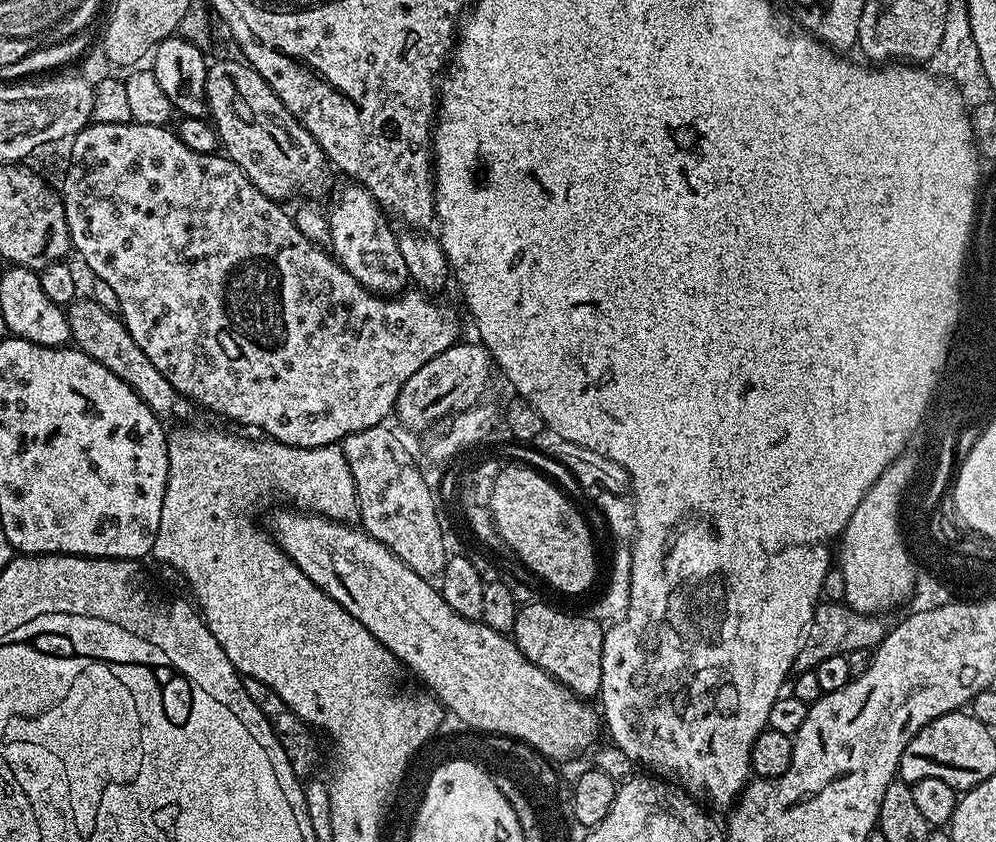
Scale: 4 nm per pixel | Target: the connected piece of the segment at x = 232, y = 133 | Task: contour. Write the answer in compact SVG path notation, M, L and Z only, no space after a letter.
M243 59L209 63L207 115L220 135L223 155L235 162L266 198L285 202L299 192L312 198L328 184L330 163L310 131L279 100L262 75Z

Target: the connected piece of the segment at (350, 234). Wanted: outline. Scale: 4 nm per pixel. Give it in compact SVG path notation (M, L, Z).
M355 182L345 184L345 188L333 198L332 209L328 208L326 212L332 239L330 251L368 291L377 294L399 293L409 283L410 277L406 270L406 258L402 258L402 250L398 250L397 229L388 225L389 217L364 187Z

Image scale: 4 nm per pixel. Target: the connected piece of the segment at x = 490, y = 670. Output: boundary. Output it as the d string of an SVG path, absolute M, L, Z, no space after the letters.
M276 512L272 516L270 535L294 561L298 570L314 582L314 586L321 588L326 595L334 598L334 602L338 602L338 606L362 622L377 642L391 652L403 667L405 664L451 715L453 712L462 723L469 724L469 729L480 734L512 737L552 762L582 755L588 747L591 749L597 743L595 740L600 732L602 736L601 713L595 707L592 709L585 697L574 695L550 673L534 666L534 662L522 654L515 639L498 630L490 630L490 626L481 621L454 614L431 579L424 579L410 570L406 563L360 526L351 528L348 524L339 524L312 512Z

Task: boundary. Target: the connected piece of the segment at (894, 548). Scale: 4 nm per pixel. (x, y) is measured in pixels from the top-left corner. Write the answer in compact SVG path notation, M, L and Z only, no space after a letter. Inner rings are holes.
M893 460L892 465L872 483L870 490L866 490L839 537L838 567L844 579L843 599L856 612L877 614L887 607L894 590L906 586L910 578L909 559L905 559L900 547L895 522L897 493L900 493L905 477L906 462Z

